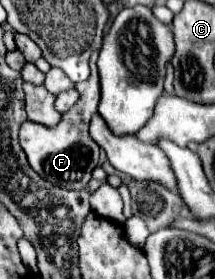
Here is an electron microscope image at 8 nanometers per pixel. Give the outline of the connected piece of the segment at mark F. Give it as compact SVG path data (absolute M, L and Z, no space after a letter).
M96 55L90 57L90 77L78 83L76 89L80 91L80 101L74 105L74 109L62 115L62 121L56 127L44 127L34 121L24 121L20 127L20 145L28 157L30 167L42 179L50 181L52 185L66 187L66 189L84 189L92 177L92 169L98 165L100 147L96 145L96 141L92 141L88 133L90 119L98 113L98 103L100 103Z

